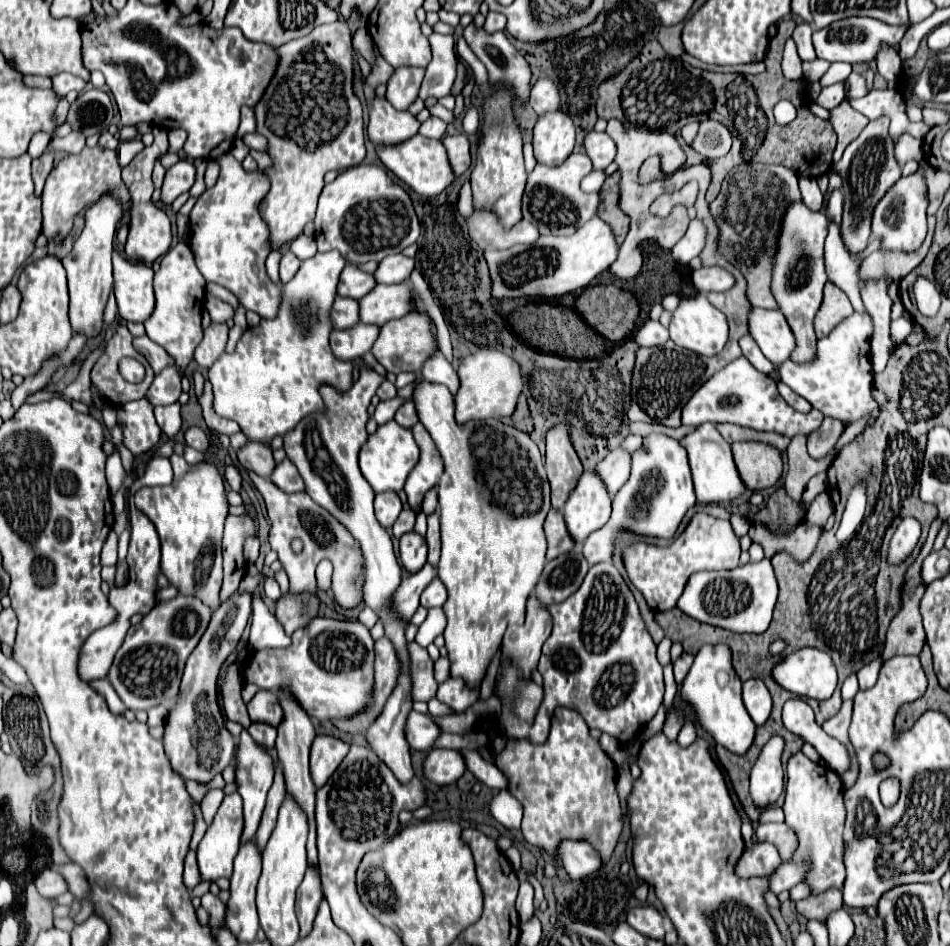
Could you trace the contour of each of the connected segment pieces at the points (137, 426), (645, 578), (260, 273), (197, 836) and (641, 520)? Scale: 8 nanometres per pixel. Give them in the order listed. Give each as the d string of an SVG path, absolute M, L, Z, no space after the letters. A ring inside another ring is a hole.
M142 398L136 402L126 402L124 406L116 408L118 420L122 422L122 444L134 454L140 456L150 452L160 442L160 426L154 418L154 406Z
M698 512L670 546L660 548L646 542L634 542L622 552L622 562L630 582L642 592L646 604L654 612L660 612L676 606L690 574L700 570L734 569L739 566L740 554L740 539L733 532L730 522Z
M224 154L218 162L222 168L218 182L200 196L190 214L190 250L206 282L226 286L246 310L256 312L260 318L276 318L282 290L268 278L264 268L272 252L272 240L270 228L258 212L258 204L268 192L268 180L260 170L246 172L232 154Z
M196 802L196 808L194 808L194 832L190 842L190 848L192 850L196 850L196 846L198 846L198 842L202 840L206 832L206 828L208 828L208 826L206 826L206 822L204 822L204 818L202 818L200 804Z
M650 434L644 438L642 446L632 454L632 472L626 484L618 490L618 494L612 500L612 518L604 528L590 534L588 540L584 542L582 546L584 558L588 560L588 564L610 562L614 534L622 528L636 534L672 538L686 510L692 508L694 504L696 504L696 496L692 488L686 450L674 438L668 438L664 434Z

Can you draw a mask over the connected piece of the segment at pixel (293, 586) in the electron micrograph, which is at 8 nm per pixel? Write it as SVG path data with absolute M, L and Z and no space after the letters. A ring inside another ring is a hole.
M250 472L252 482L256 484L256 488L260 490L266 508L268 508L268 518L272 522L270 528L270 546L272 550L278 552L280 562L284 564L284 570L290 578L290 592L292 594L314 594L316 592L316 578L314 578L314 570L318 566L320 560L328 558L334 564L334 574L332 574L332 594L334 600L340 608L344 610L354 610L356 606L362 604L362 582L364 582L364 556L360 550L358 540L326 510L322 510L322 506L314 504L312 498L306 492L298 492L288 494L278 490L278 486L274 486L268 478L260 478L254 472ZM294 538L300 538L304 548L300 554L290 550L290 542Z

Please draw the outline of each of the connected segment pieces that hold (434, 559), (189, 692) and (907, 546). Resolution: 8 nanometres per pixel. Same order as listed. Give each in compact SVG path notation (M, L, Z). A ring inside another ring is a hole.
M438 512L428 516L426 542L428 542L428 564L436 566L438 564L438 554L440 554L440 520L438 520Z
M234 592L214 610L206 632L202 634L198 646L194 648L194 652L186 662L180 694L168 714L164 748L170 758L170 764L174 770L180 772L180 776L196 780L200 784L208 784L218 772L222 772L232 762L234 756L234 740L230 732L224 728L224 716L218 704L216 680L222 662L234 652L248 624L250 614L252 614L250 592Z
M904 516L890 540L890 548L888 548L888 556L886 556L886 562L890 566L898 566L902 564L914 550L918 538L920 538L920 522L912 516Z

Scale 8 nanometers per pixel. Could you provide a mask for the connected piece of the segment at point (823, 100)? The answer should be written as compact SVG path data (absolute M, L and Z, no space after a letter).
M839 82L822 88L820 96L818 96L818 104L826 110L832 110L834 106L838 106L845 99L845 91L843 82Z

